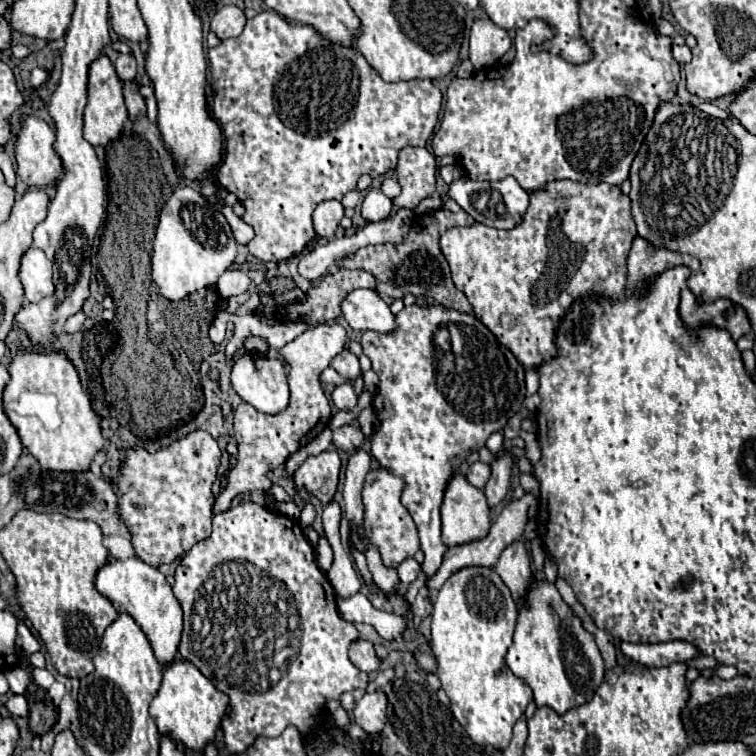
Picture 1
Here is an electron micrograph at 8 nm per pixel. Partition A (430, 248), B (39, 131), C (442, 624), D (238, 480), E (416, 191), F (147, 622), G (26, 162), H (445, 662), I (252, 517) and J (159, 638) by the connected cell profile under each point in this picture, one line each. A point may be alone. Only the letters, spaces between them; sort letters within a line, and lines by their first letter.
A
B G
C H
D
E
F J
I

